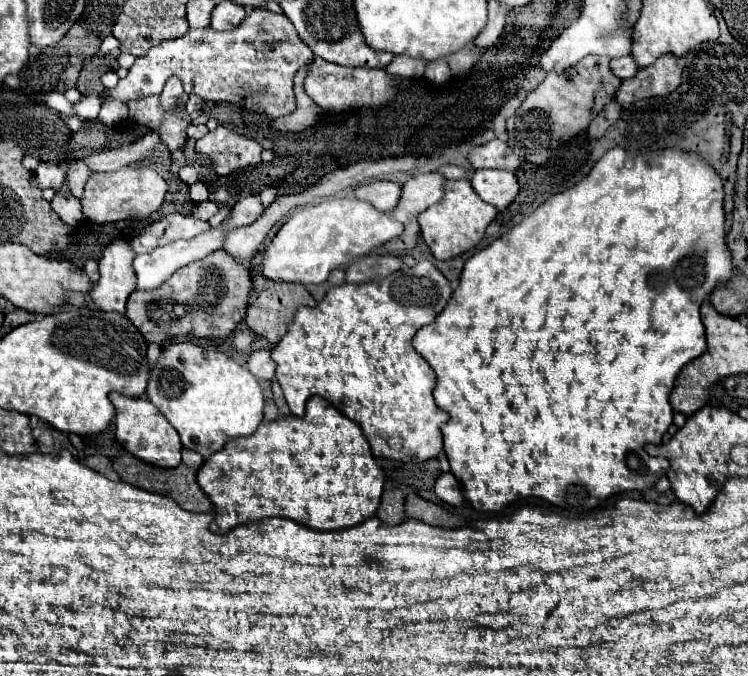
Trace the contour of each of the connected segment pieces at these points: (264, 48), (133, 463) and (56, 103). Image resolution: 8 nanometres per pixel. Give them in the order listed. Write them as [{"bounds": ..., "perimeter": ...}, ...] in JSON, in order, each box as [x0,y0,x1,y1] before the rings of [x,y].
[{"bounds":[106,7,314,119],"perimeter":[[[262,7],[262,9],[250,9],[250,13],[246,15],[246,19],[240,23],[240,27],[234,27],[234,29],[230,29],[230,31],[216,31],[216,29],[212,29],[212,27],[204,27],[204,29],[190,29],[186,35],[182,35],[182,37],[178,37],[178,39],[166,39],[166,41],[160,41],[160,43],[154,45],[154,47],[152,47],[144,57],[138,57],[138,59],[134,61],[134,65],[128,69],[126,79],[120,79],[118,85],[116,85],[114,89],[108,89],[108,91],[112,91],[112,95],[106,95],[106,97],[114,97],[114,99],[120,99],[120,101],[130,101],[130,99],[142,99],[142,97],[148,97],[148,95],[154,95],[154,93],[162,93],[162,87],[164,87],[166,79],[172,77],[172,75],[178,75],[178,77],[182,79],[182,83],[184,83],[184,91],[186,91],[188,95],[198,95],[198,97],[208,99],[208,101],[228,101],[228,103],[236,103],[236,105],[242,105],[242,107],[248,107],[248,109],[260,109],[260,111],[266,113],[268,117],[278,119],[278,117],[284,117],[284,115],[288,115],[288,113],[294,111],[294,107],[296,107],[296,99],[294,99],[292,79],[294,79],[296,71],[298,71],[300,67],[310,65],[312,59],[314,59],[314,53],[312,53],[310,47],[308,47],[308,45],[306,45],[306,43],[296,35],[296,29],[292,27],[292,23],[290,23],[284,15],[272,13],[272,11],[264,9],[264,7]]]},{"bounds":[112,449,214,513],"perimeter":[[[182,449],[182,463],[180,463],[178,467],[174,467],[174,469],[162,469],[162,467],[158,469],[158,467],[152,467],[152,465],[148,465],[148,463],[144,463],[144,461],[136,461],[136,459],[134,459],[132,455],[128,455],[128,453],[122,453],[122,455],[114,457],[112,463],[114,463],[114,471],[120,475],[120,479],[126,481],[126,483],[130,483],[130,485],[148,489],[148,491],[152,491],[152,493],[168,495],[168,497],[172,497],[176,503],[180,503],[180,505],[182,505],[184,509],[188,509],[188,511],[196,511],[196,513],[200,513],[200,511],[212,513],[212,511],[214,511],[212,501],[208,499],[208,495],[200,489],[200,485],[198,485],[198,481],[196,481],[196,473],[198,473],[198,469],[200,469],[202,463],[204,463],[204,459],[202,459],[196,451]]]},{"bounds":[42,93,76,115],"perimeter":[[[50,93],[50,95],[46,95],[46,97],[42,99],[42,103],[46,103],[48,107],[56,109],[56,111],[62,113],[62,115],[76,115],[74,105],[72,105],[62,93]]]}]

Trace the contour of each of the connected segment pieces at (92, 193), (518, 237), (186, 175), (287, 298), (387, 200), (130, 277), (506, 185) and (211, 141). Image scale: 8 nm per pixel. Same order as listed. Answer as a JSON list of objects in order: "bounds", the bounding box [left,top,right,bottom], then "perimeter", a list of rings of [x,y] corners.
[{"bounds":[82,167,168,223],"perimeter":[[[122,167],[112,173],[92,173],[82,195],[84,217],[92,223],[112,223],[120,219],[146,219],[156,213],[168,193],[168,183],[150,167]]]},{"bounds":[414,147,732,513],"perimeter":[[[612,147],[610,151],[604,153],[604,157],[592,167],[592,171],[582,179],[578,181],[574,187],[562,191],[562,193],[556,193],[552,195],[550,199],[546,199],[532,215],[524,217],[518,225],[514,225],[508,233],[504,233],[500,239],[496,239],[492,245],[488,245],[486,249],[474,253],[466,265],[464,265],[464,271],[462,271],[462,277],[460,277],[460,285],[456,287],[452,299],[448,301],[448,305],[444,307],[444,311],[436,317],[434,323],[430,325],[424,325],[416,335],[414,335],[414,349],[424,355],[424,359],[430,363],[430,367],[434,369],[436,373],[436,387],[434,387],[434,401],[436,405],[440,405],[442,411],[446,411],[450,415],[448,423],[442,425],[442,435],[444,435],[444,453],[450,461],[450,471],[456,475],[456,479],[462,483],[464,487],[464,497],[472,503],[474,509],[478,511],[500,511],[504,509],[508,503],[516,501],[518,497],[540,497],[540,499],[546,499],[548,503],[560,507],[560,509],[566,509],[570,513],[586,513],[588,509],[594,509],[596,505],[600,505],[600,501],[608,499],[610,495],[616,495],[618,491],[632,491],[632,489],[648,489],[652,487],[662,475],[666,475],[670,463],[666,459],[660,459],[660,457],[652,457],[644,451],[644,445],[646,443],[658,443],[662,439],[662,435],[668,431],[668,427],[672,425],[672,407],[670,407],[670,393],[674,389],[674,383],[682,371],[684,365],[688,365],[692,359],[698,359],[700,355],[706,353],[706,339],[704,339],[704,325],[700,321],[700,305],[702,301],[722,283],[728,283],[732,279],[732,253],[726,245],[726,213],[724,213],[724,185],[722,185],[722,177],[716,175],[716,169],[706,161],[706,159],[700,159],[698,153],[690,153],[690,151],[682,151],[680,147],[668,147],[668,149],[662,149],[658,153],[652,153],[652,161],[650,161],[650,155],[642,155],[642,153],[630,153],[628,149],[624,147]]]},{"bounds":[178,165,200,185],"perimeter":[[[184,165],[184,167],[180,167],[178,177],[180,177],[184,183],[188,183],[188,185],[200,181],[200,173],[198,173],[198,167],[196,167],[196,165]]]},{"bounds":[246,281,316,345],"perimeter":[[[272,281],[270,287],[248,305],[246,323],[254,333],[272,345],[278,345],[294,319],[296,307],[300,305],[316,307],[316,301],[302,283]]]},{"bounds":[356,181,402,211],"perimeter":[[[372,181],[356,189],[358,199],[372,201],[374,207],[380,211],[392,211],[402,195],[402,185],[394,181]]]},{"bounds":[90,239,136,313],"perimeter":[[[116,239],[102,251],[100,259],[100,279],[90,291],[94,305],[102,311],[126,313],[126,301],[136,289],[136,275],[132,271],[134,253],[130,245],[122,239]]]},{"bounds":[472,169,518,211],"perimeter":[[[476,169],[472,187],[480,195],[480,199],[494,205],[498,211],[506,209],[518,195],[516,175],[502,169]]]},{"bounds":[196,125,262,175],"perimeter":[[[218,125],[206,137],[196,141],[196,151],[210,161],[218,175],[228,175],[236,169],[262,163],[262,145],[254,139],[238,135],[224,125]]]}]

